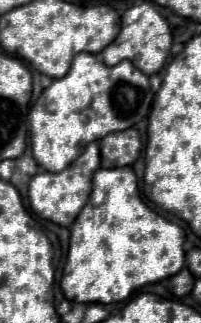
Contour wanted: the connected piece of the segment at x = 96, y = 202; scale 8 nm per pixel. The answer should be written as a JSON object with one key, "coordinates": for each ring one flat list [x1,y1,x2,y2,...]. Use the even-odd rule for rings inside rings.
{"coordinates":[[130,167,98,169,92,179,92,195,72,225,70,251,64,265,60,287,74,303,118,303,142,285,176,275,184,267,184,229,166,221,144,205,138,193,138,181]]}

